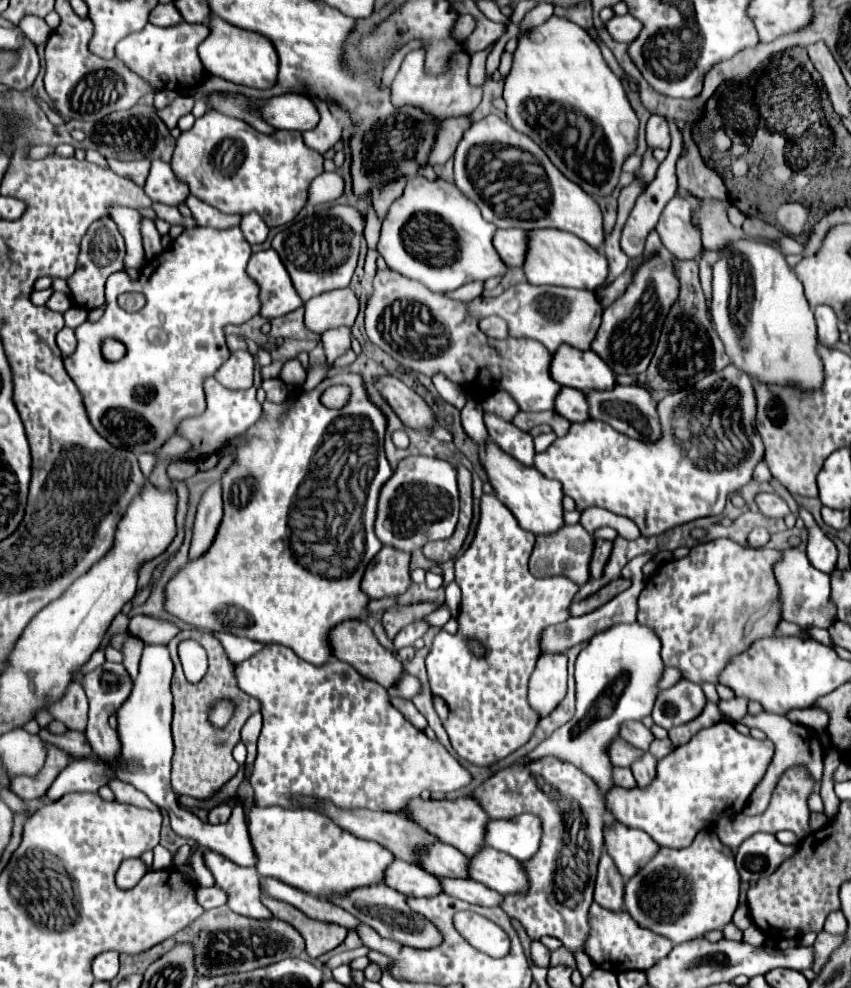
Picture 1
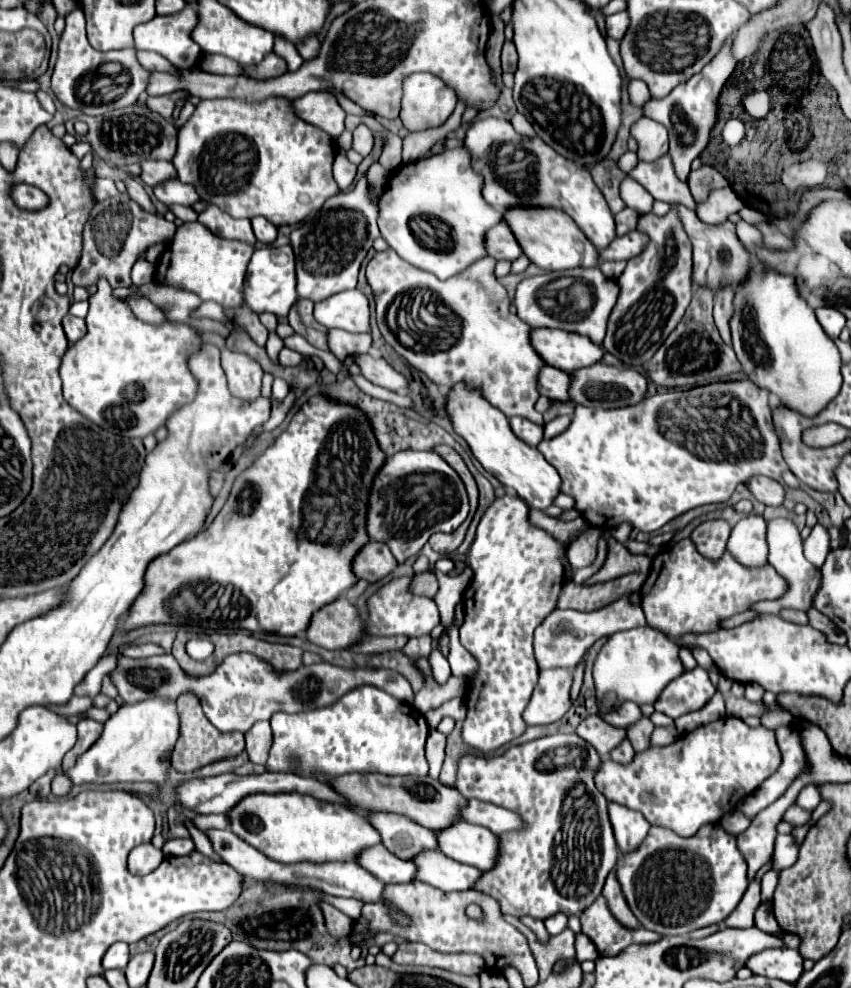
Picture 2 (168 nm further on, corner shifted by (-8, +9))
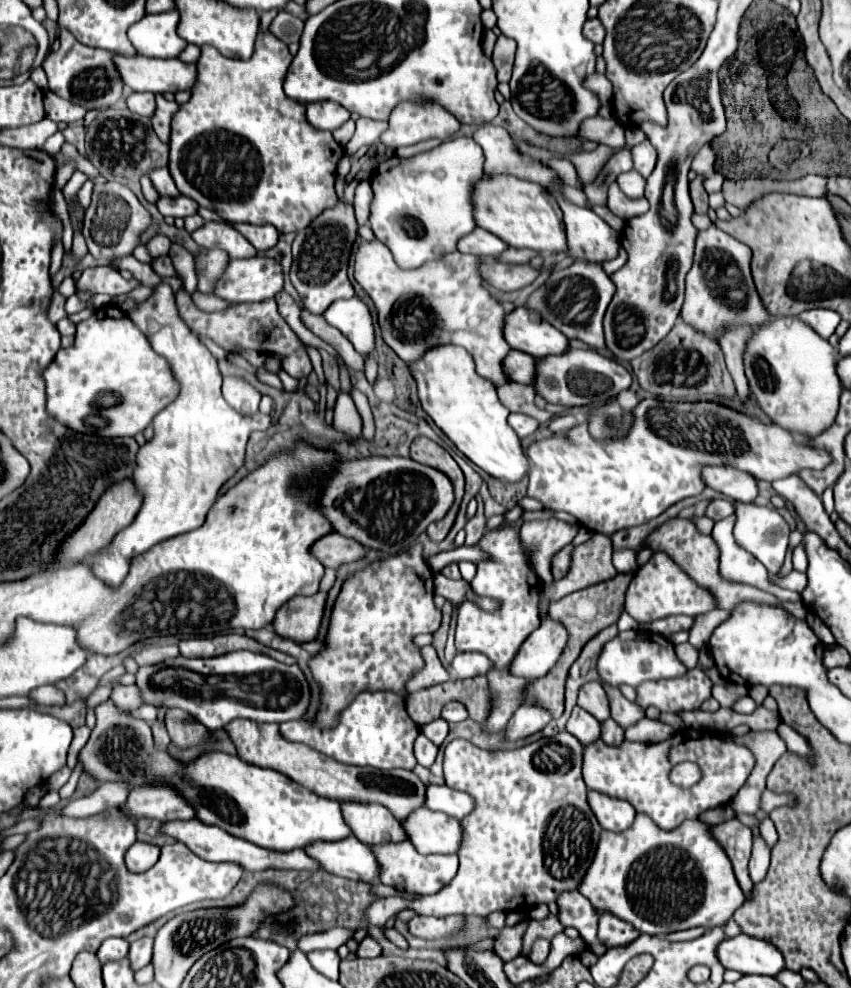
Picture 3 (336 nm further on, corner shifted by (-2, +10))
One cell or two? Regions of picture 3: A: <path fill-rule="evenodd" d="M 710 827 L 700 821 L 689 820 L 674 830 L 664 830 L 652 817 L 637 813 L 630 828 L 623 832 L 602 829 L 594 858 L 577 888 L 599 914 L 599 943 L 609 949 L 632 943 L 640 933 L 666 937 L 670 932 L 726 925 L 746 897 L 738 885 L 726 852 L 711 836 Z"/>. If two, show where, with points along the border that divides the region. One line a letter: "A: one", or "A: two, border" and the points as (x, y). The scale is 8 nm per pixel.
A: two, border (599, 915), (603, 912), (609, 912), (629, 923), (639, 933)

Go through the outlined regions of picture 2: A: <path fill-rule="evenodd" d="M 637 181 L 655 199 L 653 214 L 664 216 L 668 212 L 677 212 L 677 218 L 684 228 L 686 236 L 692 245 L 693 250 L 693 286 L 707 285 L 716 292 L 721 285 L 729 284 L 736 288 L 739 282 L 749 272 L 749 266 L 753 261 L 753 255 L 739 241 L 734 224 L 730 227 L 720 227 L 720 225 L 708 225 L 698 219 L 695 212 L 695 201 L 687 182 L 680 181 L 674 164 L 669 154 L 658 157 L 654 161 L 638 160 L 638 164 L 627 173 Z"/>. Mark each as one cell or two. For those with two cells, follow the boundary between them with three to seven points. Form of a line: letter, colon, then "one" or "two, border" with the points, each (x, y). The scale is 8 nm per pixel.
A: two, border (655, 200), (681, 202), (694, 210)

